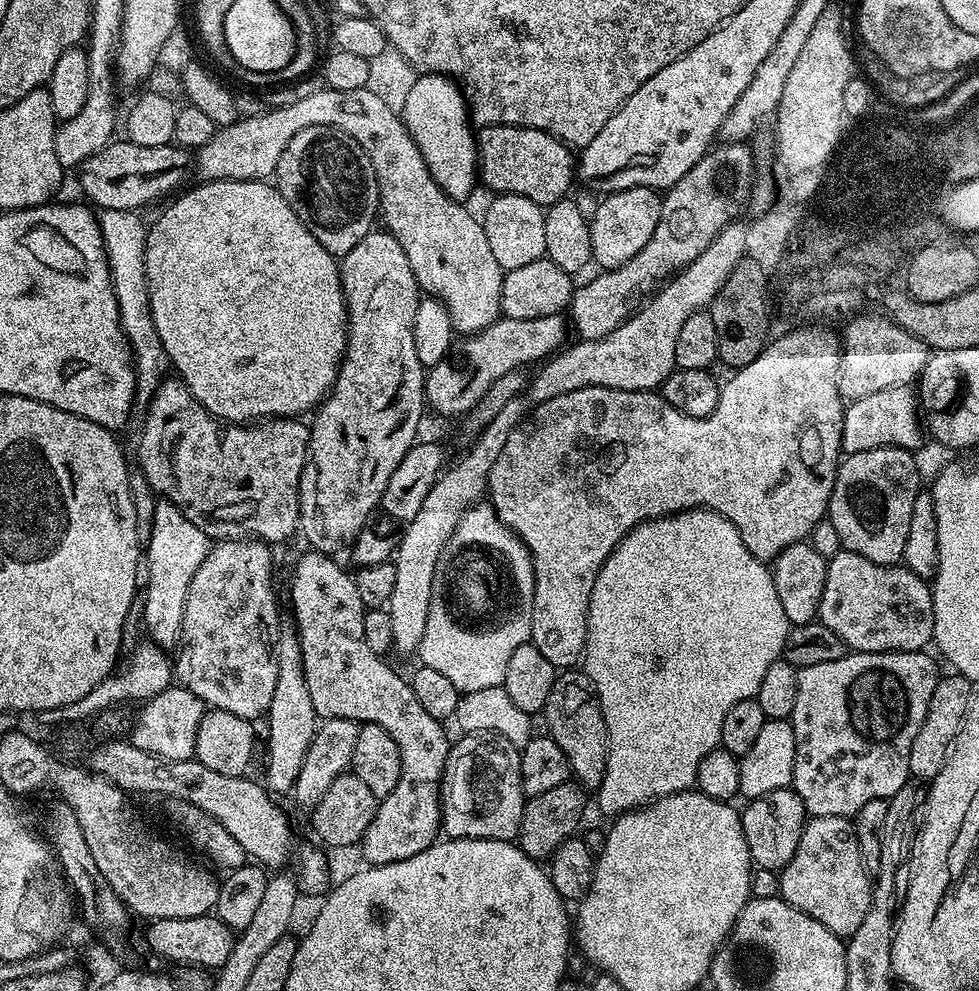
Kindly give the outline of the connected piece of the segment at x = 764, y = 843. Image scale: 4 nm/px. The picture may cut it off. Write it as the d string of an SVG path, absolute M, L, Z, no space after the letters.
M791 787L774 790L770 794L760 796L756 800L748 800L740 812L742 834L746 834L746 846L750 850L750 858L756 868L765 868L779 873L794 858L794 850L798 850L798 842L802 838L802 830L806 823L806 813L802 798L793 792Z

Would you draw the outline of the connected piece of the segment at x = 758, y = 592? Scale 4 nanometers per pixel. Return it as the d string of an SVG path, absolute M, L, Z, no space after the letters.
M688 508L686 511L676 512L672 516L659 516L657 520L642 522L637 528L626 533L622 538L622 542L618 542L618 546L610 554L610 558L606 558L602 570L598 570L598 578L594 578L594 590L590 594L590 610L588 611L588 625L586 626L586 646L584 647L582 657L582 671L585 676L591 678L592 685L596 687L596 697L600 699L600 709L604 715L606 730L608 731L606 774L602 778L598 791L595 793L601 810L608 815L608 818L615 818L619 816L621 812L632 812L635 808L642 808L645 804L650 804L658 798L669 796L675 792L689 791L689 789L695 785L698 766L702 764L702 758L706 758L706 754L710 754L714 749L720 747L722 721L726 719L727 712L734 707L736 703L746 702L747 700L755 698L758 694L758 686L762 686L762 677L766 675L766 670L770 670L770 666L775 660L779 660L783 657L784 643L788 637L789 627L786 613L782 610L782 602L778 598L778 590L774 590L774 578L772 577L771 567L769 567L765 561L754 558L754 554L750 554L750 550L746 550L746 542L742 542L742 534L738 534L736 527L722 514L711 512L708 508Z

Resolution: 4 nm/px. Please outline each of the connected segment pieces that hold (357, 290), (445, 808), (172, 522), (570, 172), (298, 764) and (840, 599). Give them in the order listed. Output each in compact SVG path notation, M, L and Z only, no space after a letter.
M386 230L370 231L354 250L342 257L339 266L348 307L348 341L332 391L320 401L311 417L308 461L300 479L298 532L301 537L304 535L309 549L325 554L336 554L343 544L351 545L356 535L365 531L368 515L380 508L390 474L406 458L406 450L417 443L418 422L426 415L426 369L418 362L418 350L414 350L414 310L418 310L422 290L402 246L398 246L398 238Z
M469 732L451 745L440 779L440 827L445 837L454 840L478 838L479 840L515 841L522 822L526 797L520 777L520 749L506 738L489 732Z
M163 498L157 501L154 510L154 518L151 522L151 534L146 538L146 549L144 552L144 558L146 561L144 568L146 571L146 576L148 572L148 582L146 584L146 594L144 596L144 624L146 626L147 632L150 634L149 639L165 650L173 649L177 645L178 632L181 626L182 614L184 613L185 608L185 594L188 592L189 583L192 581L194 574L197 573L198 567L202 564L202 562L205 561L206 557L208 556L208 551L211 548L211 545L210 538L205 534L205 532L198 529L198 526L186 518L186 516L182 514L182 512L178 510L178 508L174 506L173 503L170 503L169 500Z
M499 124L489 128L480 128L478 132L478 176L489 188L489 193L518 194L522 198L530 198L530 202L547 206L565 199L569 195L568 187L574 184L574 152L569 145L548 132L537 128L523 128L517 124Z
M281 619L278 634L278 683L274 685L274 698L266 713L268 720L268 761L264 764L263 783L269 793L291 793L296 786L296 779L302 770L306 750L318 727L318 717L314 702L310 699L310 690L306 686L306 674L302 666L302 646L300 633L293 621Z
M842 550L828 561L818 620L853 652L918 652L933 643L932 590L925 577L900 564L870 562Z

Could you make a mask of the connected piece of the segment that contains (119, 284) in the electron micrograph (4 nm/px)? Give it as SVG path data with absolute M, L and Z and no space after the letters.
M103 209L99 213L100 229L104 239L104 253L108 259L108 269L112 275L114 294L118 298L118 314L122 322L122 330L128 339L132 351L132 361L136 371L136 389L132 403L131 419L143 421L148 413L148 403L154 398L170 372L168 355L162 346L162 338L158 338L158 330L154 330L154 318L150 310L148 283L146 282L146 238L148 228L139 211Z

